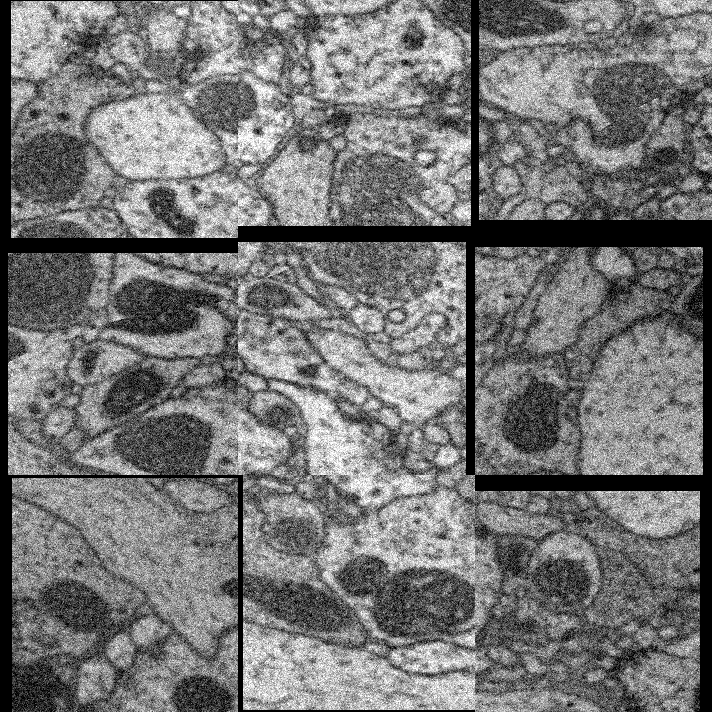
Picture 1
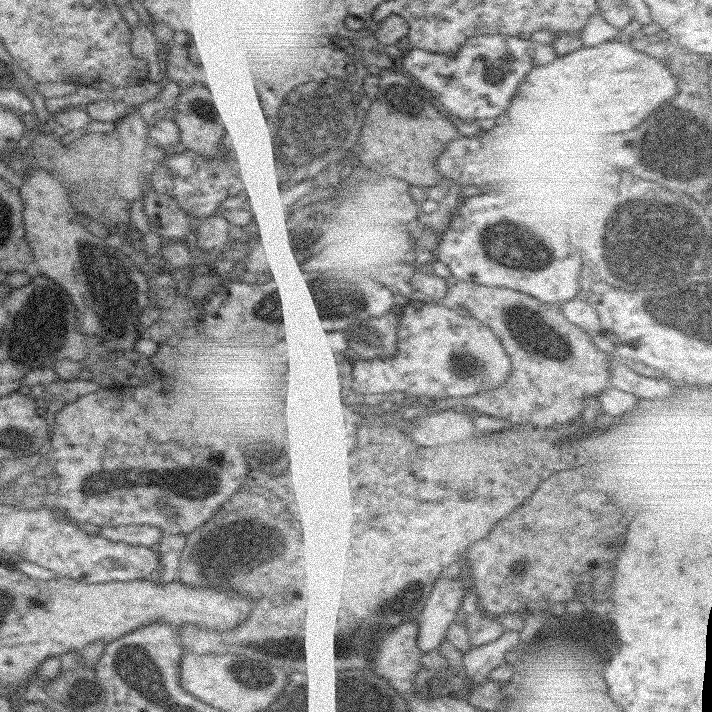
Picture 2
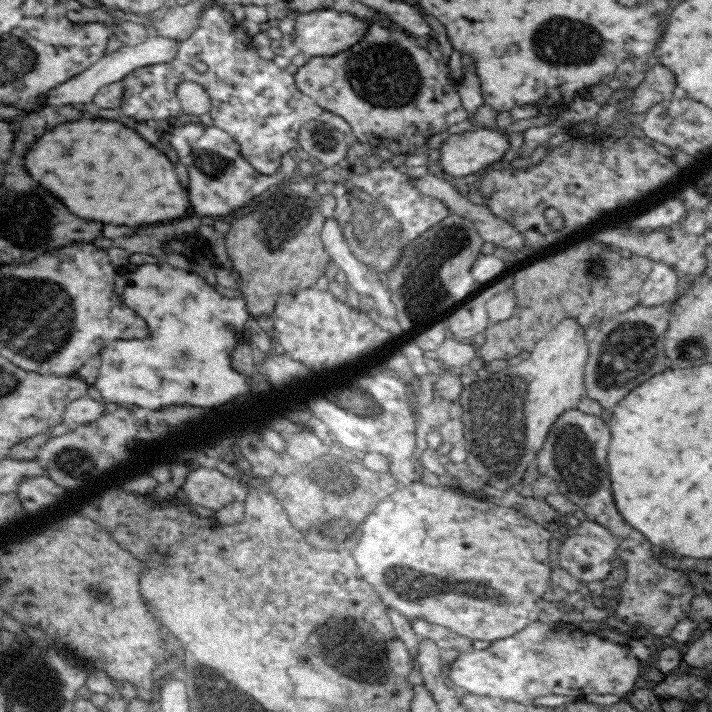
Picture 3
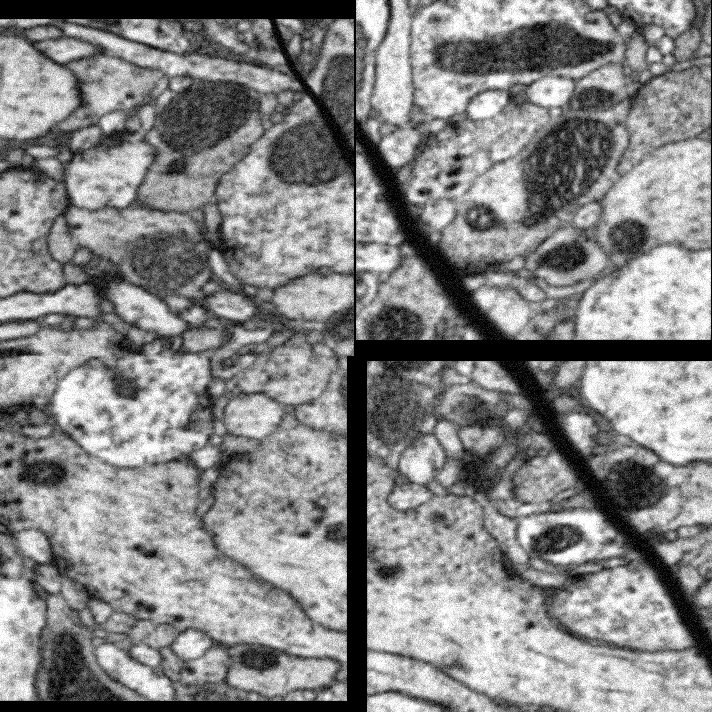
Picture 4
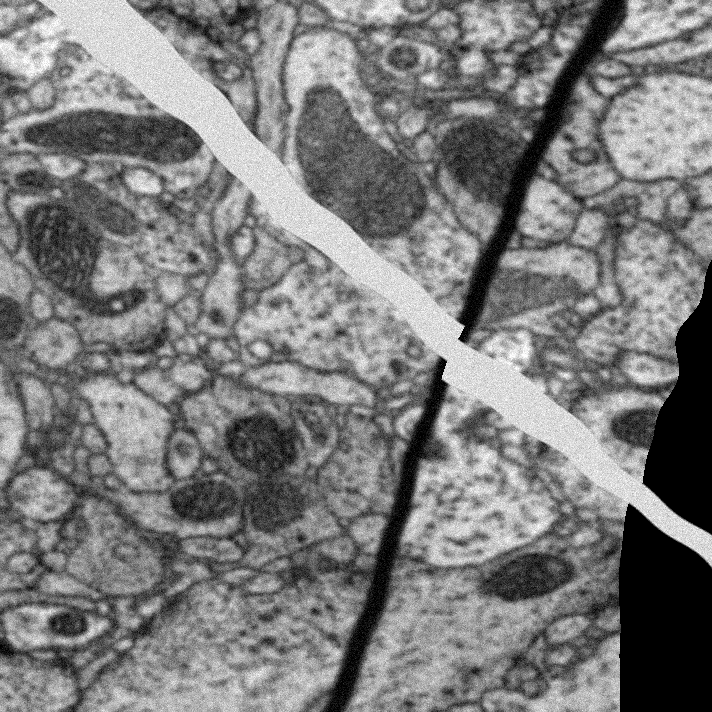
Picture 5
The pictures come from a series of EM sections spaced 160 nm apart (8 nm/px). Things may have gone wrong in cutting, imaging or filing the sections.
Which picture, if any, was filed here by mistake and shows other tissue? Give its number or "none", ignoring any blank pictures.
none

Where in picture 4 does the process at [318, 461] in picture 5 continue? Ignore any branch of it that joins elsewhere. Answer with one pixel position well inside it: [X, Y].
[347, 331]

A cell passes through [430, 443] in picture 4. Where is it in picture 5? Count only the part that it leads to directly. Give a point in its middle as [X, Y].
[217, 550]

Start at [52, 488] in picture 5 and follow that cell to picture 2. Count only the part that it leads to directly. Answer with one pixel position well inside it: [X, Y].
[14, 428]

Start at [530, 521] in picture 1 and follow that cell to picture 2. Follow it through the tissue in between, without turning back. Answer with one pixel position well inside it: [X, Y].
[62, 393]

